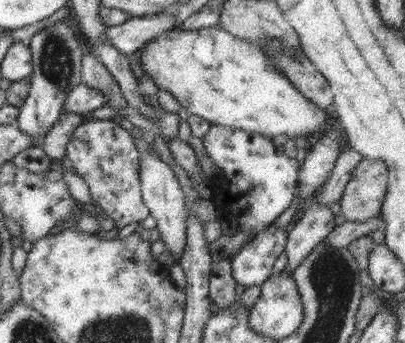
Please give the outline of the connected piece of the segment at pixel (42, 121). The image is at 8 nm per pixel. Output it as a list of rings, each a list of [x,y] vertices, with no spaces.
[[[53,22],[37,32],[27,42],[32,53],[32,75],[28,98],[17,116],[17,128],[35,137],[34,146],[44,146],[44,136],[55,124],[59,115],[64,111],[63,104],[75,86],[82,84],[82,59],[87,50],[84,47],[83,37],[76,27],[67,26],[65,22]]]

